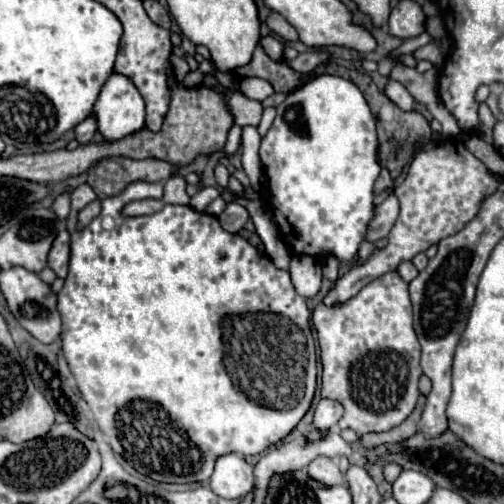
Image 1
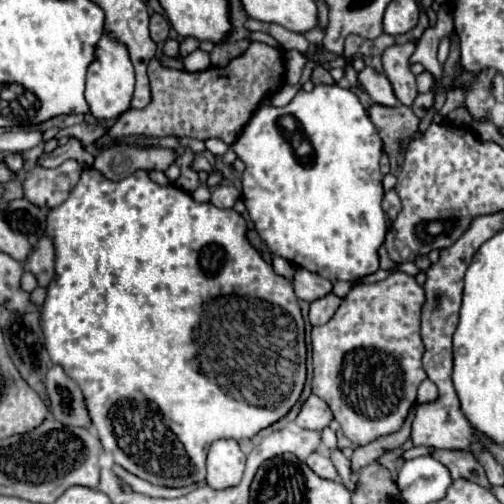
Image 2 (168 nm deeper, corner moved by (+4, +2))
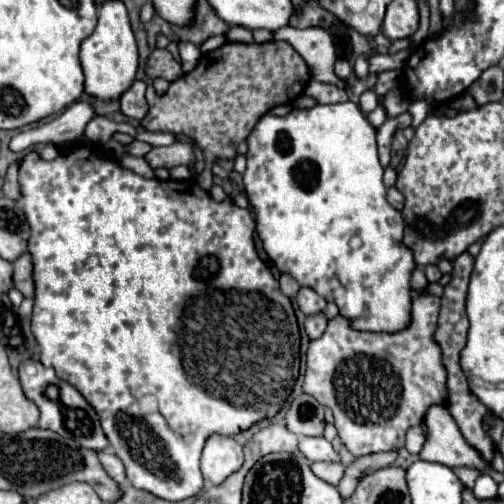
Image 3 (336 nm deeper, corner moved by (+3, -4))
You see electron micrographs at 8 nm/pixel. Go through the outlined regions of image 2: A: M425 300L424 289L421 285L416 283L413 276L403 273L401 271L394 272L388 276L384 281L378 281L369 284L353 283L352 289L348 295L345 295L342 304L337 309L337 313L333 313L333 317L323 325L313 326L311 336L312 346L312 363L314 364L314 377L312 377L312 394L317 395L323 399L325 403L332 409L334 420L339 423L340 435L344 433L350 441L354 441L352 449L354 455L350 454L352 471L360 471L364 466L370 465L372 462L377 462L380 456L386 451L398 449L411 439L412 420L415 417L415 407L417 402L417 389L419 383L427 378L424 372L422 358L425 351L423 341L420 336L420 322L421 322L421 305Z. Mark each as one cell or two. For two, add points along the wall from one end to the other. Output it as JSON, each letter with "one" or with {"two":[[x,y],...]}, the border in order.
{"A":{"two":[[414,407],[408,412],[401,426],[395,431],[377,436],[365,444],[352,447]]}}

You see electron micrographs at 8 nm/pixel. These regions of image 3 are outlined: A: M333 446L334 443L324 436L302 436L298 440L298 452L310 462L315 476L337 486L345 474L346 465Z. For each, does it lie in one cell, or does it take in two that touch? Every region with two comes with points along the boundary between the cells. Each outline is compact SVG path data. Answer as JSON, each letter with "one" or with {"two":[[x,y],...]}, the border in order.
{"A":{"two":[[341,461],[322,460],[310,462]]}}

